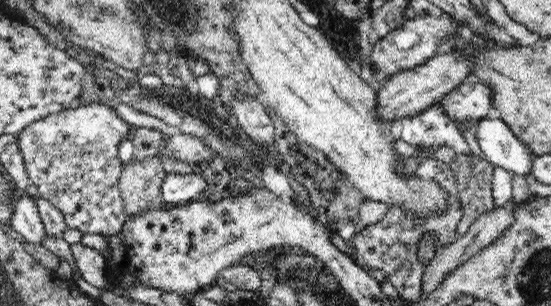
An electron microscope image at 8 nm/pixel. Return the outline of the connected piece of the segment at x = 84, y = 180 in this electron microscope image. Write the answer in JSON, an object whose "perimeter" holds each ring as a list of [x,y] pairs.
{"perimeter":[[[92,102],[86,105],[81,104],[77,108],[67,108],[57,113],[48,115],[46,118],[40,119],[28,125],[22,132],[20,132],[20,138],[18,139],[18,145],[22,148],[23,155],[25,156],[25,163],[27,166],[27,171],[29,172],[30,178],[38,186],[38,197],[45,198],[50,201],[55,207],[65,215],[65,220],[67,224],[73,229],[85,231],[87,233],[100,233],[103,236],[116,236],[122,233],[122,229],[126,225],[127,217],[125,212],[123,212],[123,206],[120,196],[120,191],[118,188],[120,179],[122,178],[122,171],[124,164],[119,159],[117,151],[119,151],[119,145],[125,141],[125,139],[131,139],[135,126],[130,125],[119,117],[117,109],[113,107],[115,102],[111,102],[110,105],[99,102]]]}

